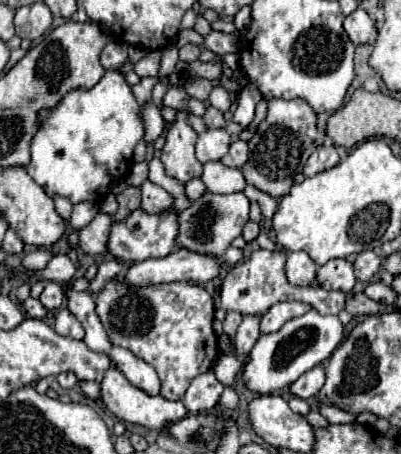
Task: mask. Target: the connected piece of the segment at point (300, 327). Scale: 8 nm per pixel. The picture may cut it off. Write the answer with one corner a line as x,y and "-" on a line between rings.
308,310
306,314
288,320
278,332
262,334
258,338
242,368
244,386
258,394
272,394
292,384
298,376
302,376
302,372
328,360
342,342
342,334
344,326
338,316
322,316
316,310

